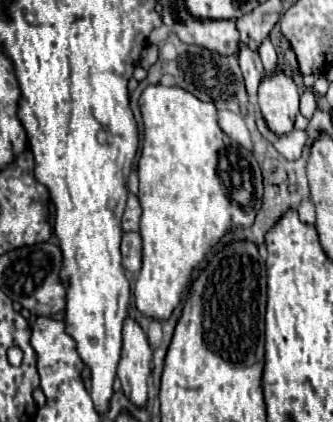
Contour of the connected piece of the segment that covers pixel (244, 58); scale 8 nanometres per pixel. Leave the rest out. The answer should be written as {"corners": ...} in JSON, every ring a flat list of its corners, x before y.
{"corners":[[241,44,241,50,239,50,237,58,239,58,239,66,241,66,241,72,243,72,243,78,245,78,247,94,249,94,249,98,257,98,257,88,261,84,261,76,265,76,261,58,259,58,257,52,249,50,243,44]]}

